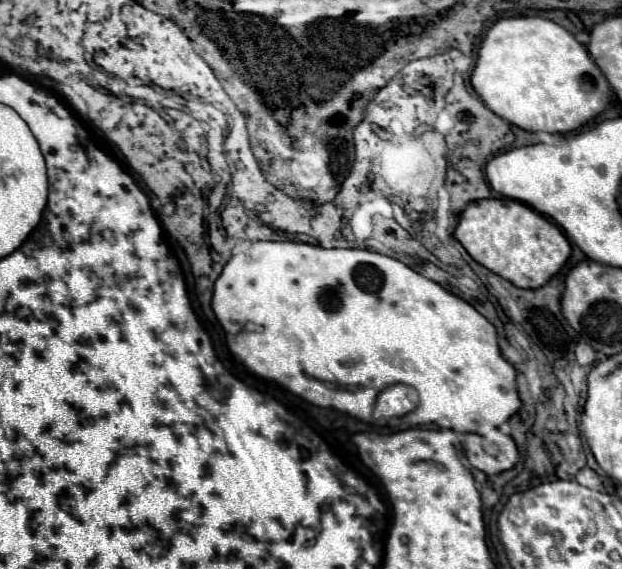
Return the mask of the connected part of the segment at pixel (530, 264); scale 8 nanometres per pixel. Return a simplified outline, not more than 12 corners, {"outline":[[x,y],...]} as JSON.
{"outline":[[513,199],[469,203],[455,239],[521,289],[571,257],[563,231]]}

